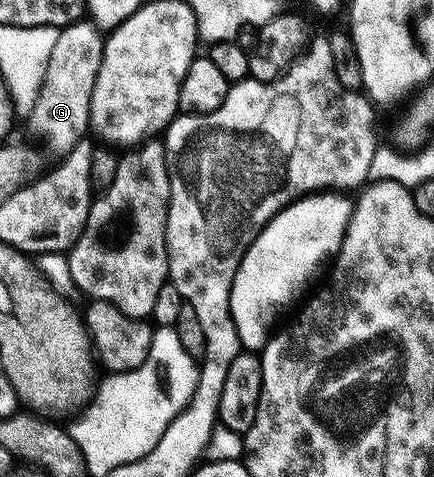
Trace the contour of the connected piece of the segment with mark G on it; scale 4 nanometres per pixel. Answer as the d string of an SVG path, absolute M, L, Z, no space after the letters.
M73 20L57 31L55 48L47 60L47 72L37 93L37 103L27 122L37 134L51 142L59 156L68 154L77 142L86 137L90 129L89 109L91 92L95 88L95 76L103 60L106 35L92 20Z

